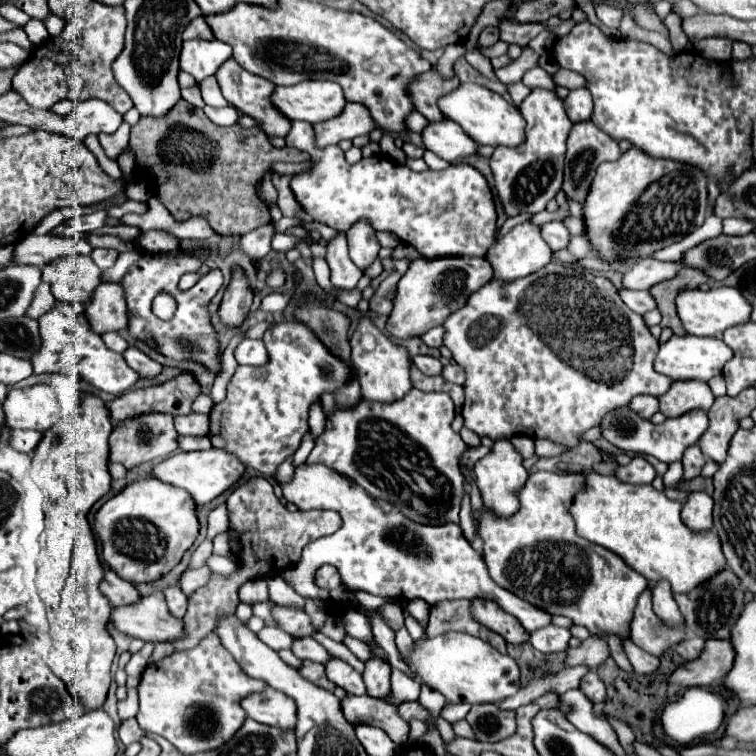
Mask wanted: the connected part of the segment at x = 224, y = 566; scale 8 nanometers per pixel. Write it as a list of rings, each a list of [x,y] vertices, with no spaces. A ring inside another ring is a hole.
[[[212,554],[208,560],[206,560],[206,566],[212,570],[212,572],[220,572],[220,574],[228,574],[232,572],[232,562],[224,556],[216,556]]]

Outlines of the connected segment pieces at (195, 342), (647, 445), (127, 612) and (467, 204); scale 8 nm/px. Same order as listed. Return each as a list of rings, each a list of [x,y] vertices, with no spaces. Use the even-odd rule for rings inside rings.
[[[192,248],[184,250],[184,255],[173,260],[164,260],[160,256],[142,256],[134,266],[128,268],[128,272],[122,276],[120,284],[124,288],[126,296],[126,306],[128,306],[128,332],[136,340],[144,340],[150,346],[154,346],[160,354],[174,362],[182,360],[192,360],[200,362],[206,366],[214,376],[222,372],[222,360],[220,360],[220,342],[218,342],[218,332],[210,320],[208,314],[208,304],[222,286],[222,272],[208,272],[194,288],[180,292],[178,290],[178,280],[186,272],[198,272],[200,266],[210,254],[208,248]],[[160,292],[170,294],[176,300],[176,312],[170,320],[160,320],[152,312],[152,300]]]
[[[622,406],[622,408],[616,408],[614,412],[608,412],[606,416],[602,416],[600,428],[602,428],[602,438],[608,440],[610,444],[614,444],[616,448],[620,448],[622,452],[650,454],[666,464],[672,464],[676,460],[682,460],[684,450],[688,446],[696,444],[698,438],[706,432],[708,416],[704,410],[694,410],[680,418],[666,418],[666,422],[656,426],[650,420],[642,420],[640,416],[636,416],[636,412],[630,412],[630,406]]]
[[[154,592],[152,596],[142,598],[132,606],[112,608],[110,620],[124,634],[132,634],[144,642],[154,640],[182,640],[184,638],[184,622],[176,616],[170,616],[166,608],[166,600],[162,592]]]
[[[294,122],[286,134],[286,146],[296,146],[310,154],[314,168],[290,180],[290,190],[300,208],[316,222],[346,232],[358,220],[366,220],[378,232],[392,232],[402,242],[414,246],[424,258],[442,256],[486,256],[496,240],[496,204],[492,190],[470,164],[450,164],[446,170],[412,172],[390,162],[382,154],[362,158],[356,164],[344,160],[338,146],[318,150],[310,122]]]

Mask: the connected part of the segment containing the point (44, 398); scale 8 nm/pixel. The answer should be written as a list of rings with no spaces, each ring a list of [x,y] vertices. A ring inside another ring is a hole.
[[[36,384],[28,388],[10,390],[6,402],[6,424],[10,428],[32,428],[32,430],[48,430],[60,418],[58,396],[48,384]]]

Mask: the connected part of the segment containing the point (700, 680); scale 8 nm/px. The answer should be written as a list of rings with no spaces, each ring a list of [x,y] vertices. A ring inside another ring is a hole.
[[[710,638],[706,640],[706,646],[702,654],[692,660],[682,664],[676,672],[672,672],[670,682],[672,684],[684,684],[684,686],[720,686],[726,672],[730,672],[734,664],[734,646],[730,640],[716,640]]]

